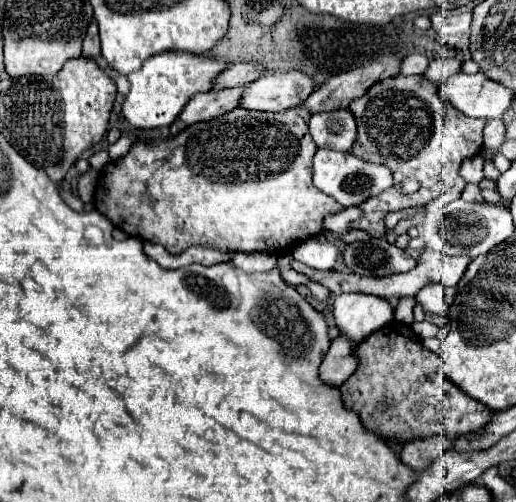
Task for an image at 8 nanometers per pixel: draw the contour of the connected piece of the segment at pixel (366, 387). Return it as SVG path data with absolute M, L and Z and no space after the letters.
M391 321L385 327L381 327L379 331L375 331L373 335L369 335L363 343L359 343L357 353L359 357L359 367L357 371L345 381L345 385L341 385L341 393L343 393L343 401L345 407L353 409L359 413L363 425L381 435L383 439L397 439L399 443L417 439L417 437L429 437L429 435L469 435L469 433L477 433L481 427L485 427L493 413L487 405L483 405L477 399L471 399L469 395L465 395L455 383L451 383L451 379L447 379L441 373L441 357L429 349L425 349L419 341L419 337L409 331L409 325Z

